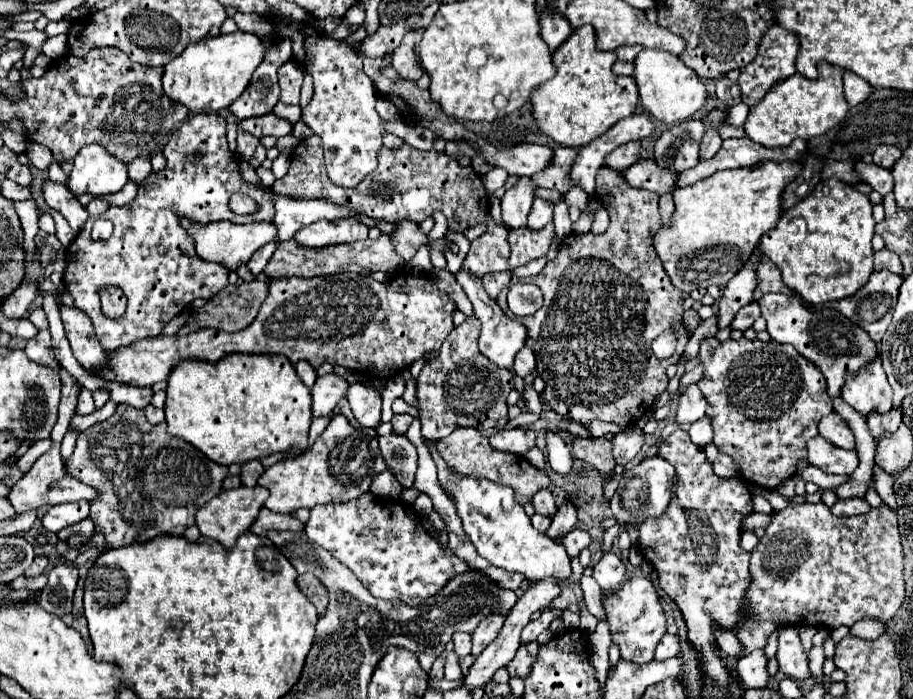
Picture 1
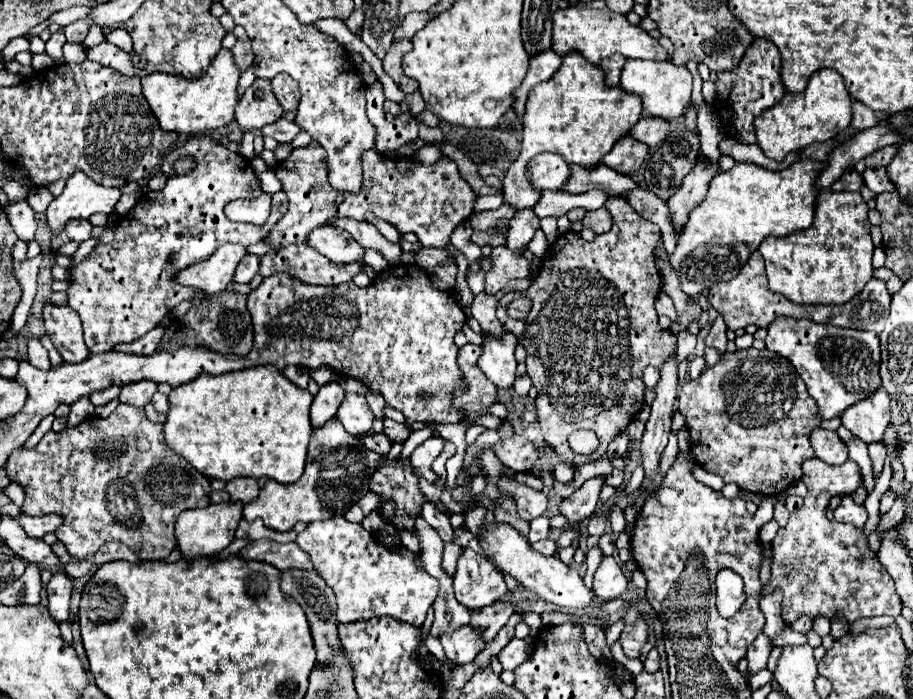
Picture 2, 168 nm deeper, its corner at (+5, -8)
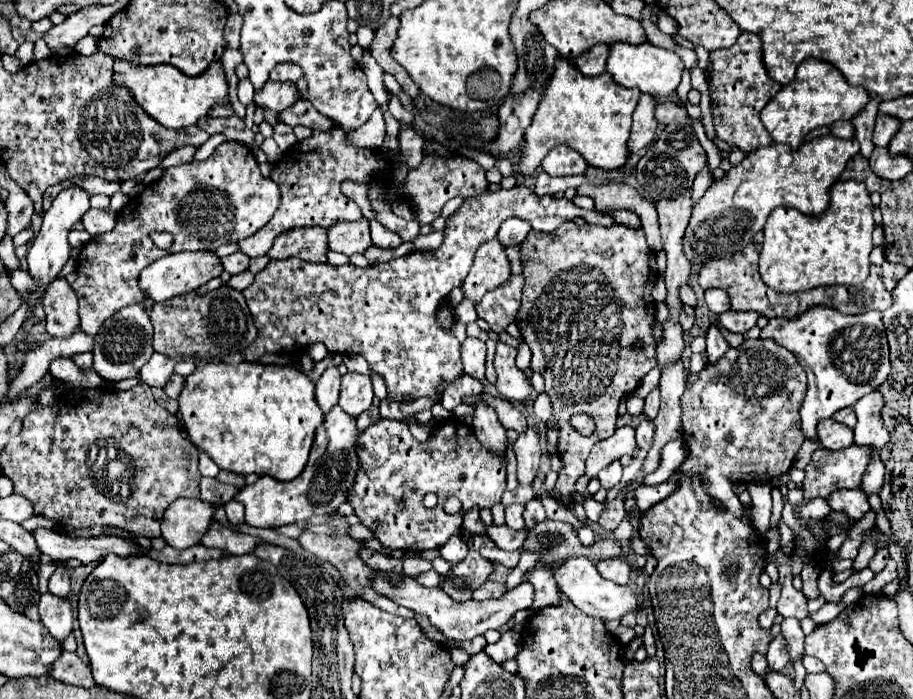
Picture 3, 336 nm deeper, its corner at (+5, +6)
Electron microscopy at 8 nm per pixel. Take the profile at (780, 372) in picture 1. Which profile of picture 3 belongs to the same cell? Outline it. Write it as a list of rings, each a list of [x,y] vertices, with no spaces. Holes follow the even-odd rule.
[[[748,339],[738,349],[728,349],[716,365],[708,365],[702,373],[688,375],[688,385],[682,395],[682,439],[688,447],[688,457],[678,467],[678,473],[672,475],[666,483],[654,487],[636,487],[638,509],[644,513],[652,505],[664,501],[680,487],[680,475],[698,477],[704,485],[704,491],[720,501],[724,501],[726,509],[734,515],[742,515],[742,505],[732,491],[738,483],[756,483],[756,481],[770,481],[788,471],[794,465],[794,457],[804,443],[800,433],[800,415],[798,409],[806,395],[806,373],[804,367],[788,353],[784,347],[776,345],[774,341],[760,341]]]

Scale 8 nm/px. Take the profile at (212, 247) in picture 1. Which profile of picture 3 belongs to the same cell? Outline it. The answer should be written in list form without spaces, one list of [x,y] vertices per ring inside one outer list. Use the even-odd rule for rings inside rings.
[[[182,251],[176,255],[164,255],[164,257],[156,259],[152,265],[148,265],[146,269],[142,269],[142,273],[138,277],[138,285],[146,293],[148,299],[152,299],[154,303],[160,303],[160,301],[168,301],[178,295],[186,295],[186,293],[198,289],[200,285],[206,285],[210,279],[220,277],[222,271],[224,269],[220,267],[220,259],[212,251],[208,251],[208,253]]]

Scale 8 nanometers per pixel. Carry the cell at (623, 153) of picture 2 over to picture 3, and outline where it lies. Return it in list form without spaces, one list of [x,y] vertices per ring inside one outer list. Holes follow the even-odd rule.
[[[640,95],[638,107],[634,111],[634,123],[632,123],[632,133],[630,133],[630,151],[636,153],[642,147],[646,147],[654,135],[656,135],[656,119],[654,119],[654,109],[656,109],[656,99],[648,95]]]

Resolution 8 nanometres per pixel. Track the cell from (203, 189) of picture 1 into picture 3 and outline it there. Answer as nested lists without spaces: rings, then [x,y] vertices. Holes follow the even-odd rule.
[[[226,141],[222,143],[206,161],[192,161],[188,165],[170,167],[162,179],[148,185],[142,193],[134,195],[130,203],[118,213],[118,223],[112,233],[104,233],[100,237],[92,237],[88,245],[82,247],[76,265],[78,265],[78,279],[72,283],[72,289],[76,291],[80,299],[80,327],[88,335],[96,335],[104,319],[108,319],[112,313],[144,301],[144,293],[140,293],[140,287],[136,285],[136,277],[140,275],[140,269],[154,263],[158,257],[180,253],[180,251],[214,251],[220,245],[226,243],[238,243],[250,235],[254,235],[258,229],[262,229],[272,215],[276,213],[276,205],[280,205],[280,193],[276,189],[276,183],[272,179],[264,179],[260,175],[258,163],[252,155],[252,151],[238,141]],[[150,231],[168,231],[174,237],[174,243],[170,249],[158,249],[152,239]]]

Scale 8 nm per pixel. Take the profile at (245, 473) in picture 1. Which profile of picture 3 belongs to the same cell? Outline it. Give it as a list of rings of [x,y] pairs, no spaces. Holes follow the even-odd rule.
[[[220,471],[218,477],[216,477],[220,483],[228,483],[228,485],[234,485],[234,487],[242,487],[244,485],[244,477],[242,475],[236,475],[236,473],[230,473],[230,471]]]

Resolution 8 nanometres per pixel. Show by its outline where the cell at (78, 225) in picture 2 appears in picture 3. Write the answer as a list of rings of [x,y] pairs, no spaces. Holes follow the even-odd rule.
[[[90,209],[82,217],[82,225],[92,237],[96,237],[96,235],[112,231],[116,225],[116,217],[118,217],[118,213],[114,213],[110,209]]]

